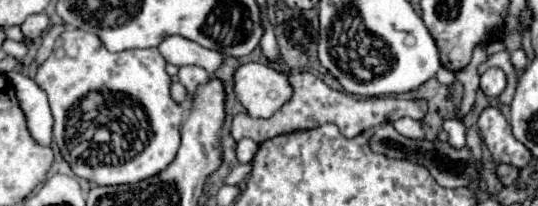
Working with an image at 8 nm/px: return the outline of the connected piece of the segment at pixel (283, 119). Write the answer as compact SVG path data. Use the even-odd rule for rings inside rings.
M297 73L289 75L289 83L293 85L293 97L287 105L283 105L271 119L253 119L247 113L239 113L233 117L233 127L231 135L235 141L241 141L243 137L253 139L257 145L261 145L267 139L273 139L283 133L293 133L301 129L313 129L321 127L325 123L335 123L339 131L345 137L355 137L363 131L369 131L377 125L383 123L395 123L401 117L411 117L421 121L427 113L427 103L425 101L407 101L407 99L393 99L393 97L373 97L373 99L357 99L339 91L329 89L319 77L311 73Z

